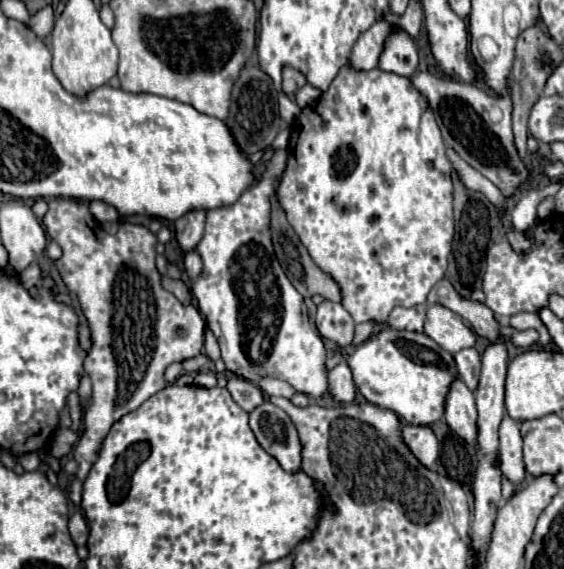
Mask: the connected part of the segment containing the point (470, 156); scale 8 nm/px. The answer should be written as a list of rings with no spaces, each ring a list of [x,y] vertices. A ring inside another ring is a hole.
[[[415,72],[411,84],[429,100],[431,110],[435,112],[437,124],[441,128],[443,140],[451,146],[465,162],[477,168],[485,178],[489,178],[505,196],[513,194],[513,190],[527,182],[527,168],[517,156],[511,132],[511,110],[513,102],[511,88],[506,96],[487,94],[485,90],[457,82],[451,78],[435,78],[429,72]]]

